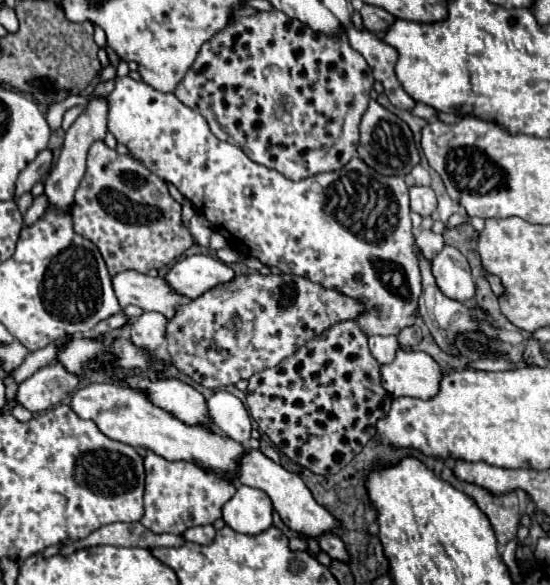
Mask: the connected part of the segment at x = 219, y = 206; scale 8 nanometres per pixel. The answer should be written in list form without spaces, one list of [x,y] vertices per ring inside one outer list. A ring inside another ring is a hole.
[[[129,76],[117,78],[115,90],[107,96],[107,108],[109,108],[107,110],[107,130],[115,136],[115,140],[119,144],[125,144],[131,150],[131,154],[137,160],[141,160],[153,174],[157,174],[165,182],[171,182],[187,200],[191,200],[195,210],[201,212],[215,226],[215,230],[227,238],[229,246],[235,252],[259,258],[265,266],[277,266],[285,274],[297,274],[297,276],[309,278],[311,282],[317,282],[317,284],[321,284],[325,288],[337,290],[337,292],[341,292],[345,296],[363,300],[361,302],[363,312],[357,316],[357,324],[367,336],[375,336],[375,334],[395,334],[397,336],[403,328],[413,326],[417,322],[417,300],[419,300],[419,294],[421,294],[421,272],[419,272],[419,262],[417,262],[417,256],[415,256],[415,250],[413,250],[415,248],[415,238],[411,234],[409,190],[407,190],[407,184],[405,184],[403,178],[399,178],[399,176],[381,176],[373,168],[369,168],[361,158],[351,158],[349,164],[345,164],[339,172],[323,172],[323,174],[315,174],[315,176],[309,176],[305,180],[293,182],[293,180],[285,178],[283,174],[279,174],[275,170],[269,170],[269,168],[249,160],[247,154],[241,148],[237,148],[237,146],[233,146],[229,142],[221,142],[209,130],[207,120],[199,112],[195,112],[195,110],[187,108],[185,104],[181,104],[175,94],[163,94],[163,92],[155,90],[153,86],[149,86],[145,82],[131,80]]]

